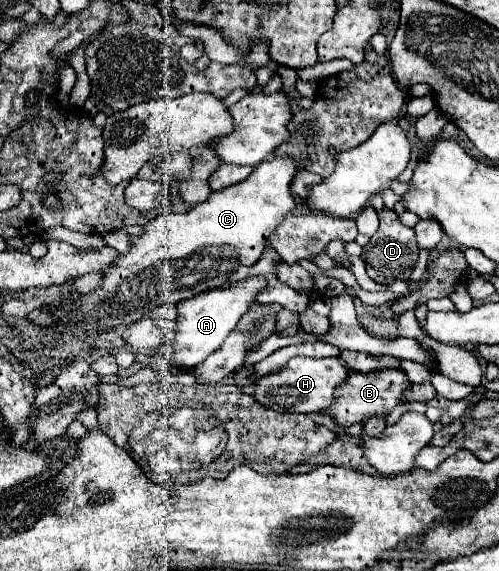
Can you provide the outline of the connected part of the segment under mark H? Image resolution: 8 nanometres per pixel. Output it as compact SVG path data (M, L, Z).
M294 357L280 373L264 375L258 381L258 389L254 399L262 405L284 411L284 413L318 413L334 403L334 393L348 377L348 369L340 357L326 359L310 359L310 357Z

